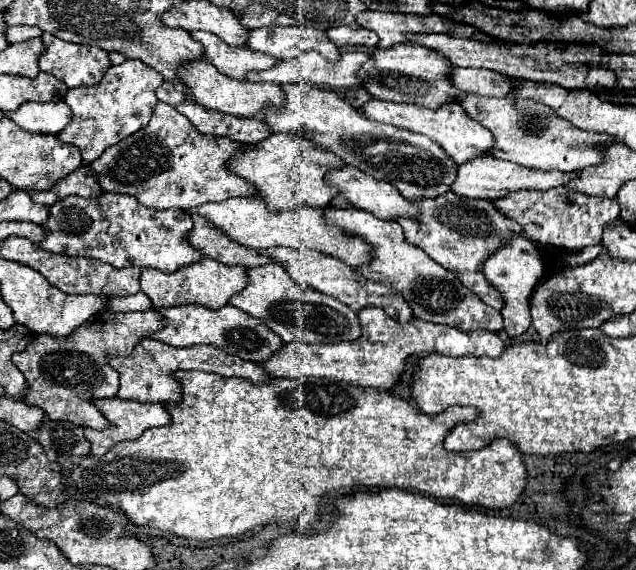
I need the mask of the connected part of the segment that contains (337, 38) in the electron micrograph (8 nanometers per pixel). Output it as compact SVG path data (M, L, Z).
M357 23L347 25L347 27L331 27L331 29L327 29L325 33L327 33L327 37L329 37L335 45L339 45L339 47L343 47L343 45L375 47L377 41L379 41L379 37L377 37L373 31L367 31L367 29L359 27Z

